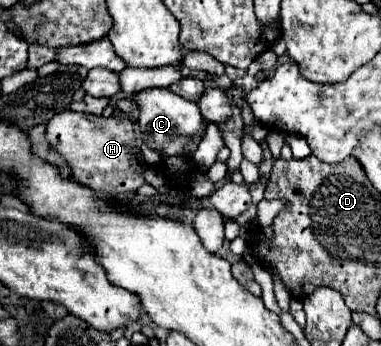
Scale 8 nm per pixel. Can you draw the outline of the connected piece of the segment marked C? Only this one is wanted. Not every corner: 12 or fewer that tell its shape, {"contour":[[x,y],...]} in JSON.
{"contour":[[169,89],[131,95],[143,143],[163,155],[199,131],[197,103]]}

